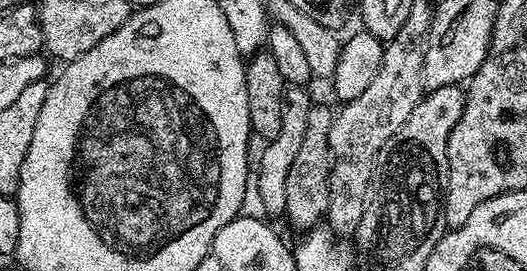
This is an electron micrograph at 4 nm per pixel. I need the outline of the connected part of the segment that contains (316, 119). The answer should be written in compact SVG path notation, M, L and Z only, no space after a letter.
M310 107L309 117L307 118L307 134L303 136L303 147L299 149L299 154L295 154L295 163L291 165L291 170L287 174L287 206L283 216L284 219L289 219L290 226L298 228L298 233L301 234L308 232L310 228L318 227L329 211L329 179L333 169L329 131L334 115L334 109Z

